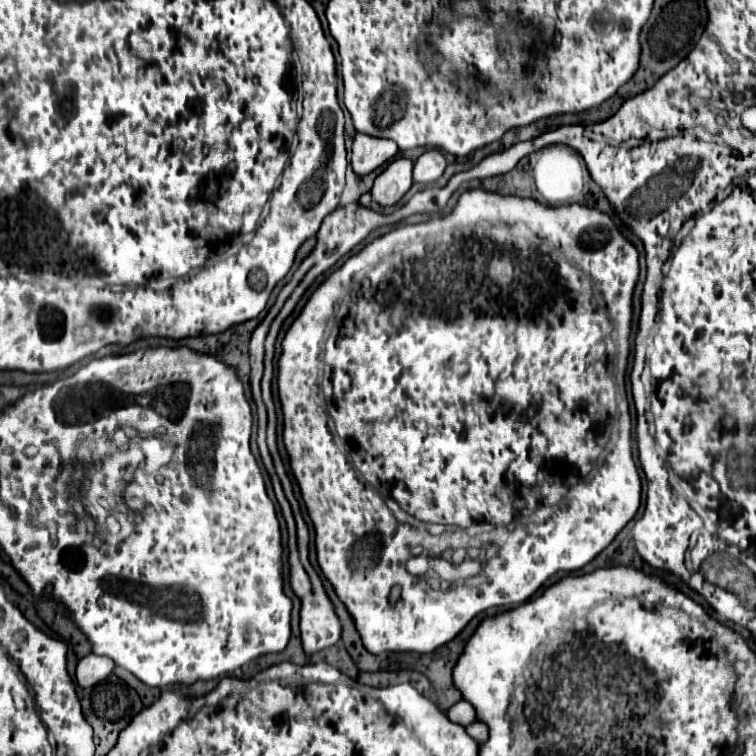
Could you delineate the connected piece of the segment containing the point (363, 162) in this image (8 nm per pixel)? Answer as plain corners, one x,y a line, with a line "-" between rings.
356,134
352,144
352,166
358,176
370,174
374,168
392,160
398,152
396,142
388,138
370,138
368,134

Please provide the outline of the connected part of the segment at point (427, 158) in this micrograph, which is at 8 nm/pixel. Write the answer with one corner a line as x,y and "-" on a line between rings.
430,148
414,162
414,180
420,184
436,182
446,168
446,158
442,150

